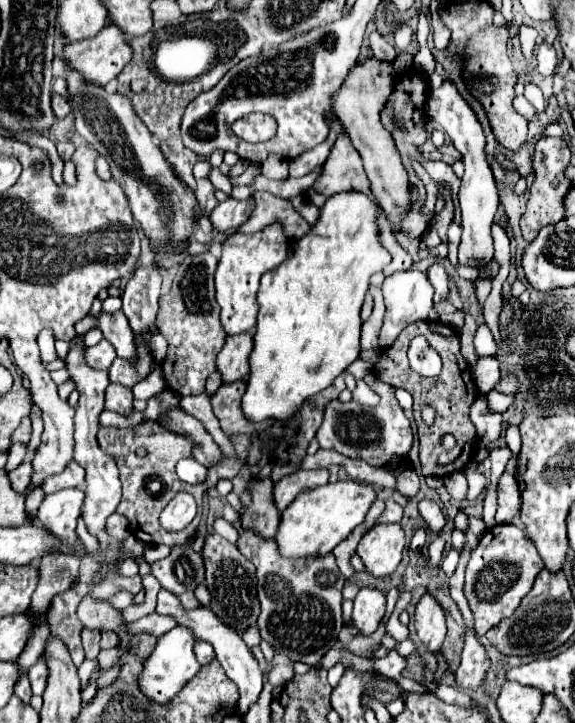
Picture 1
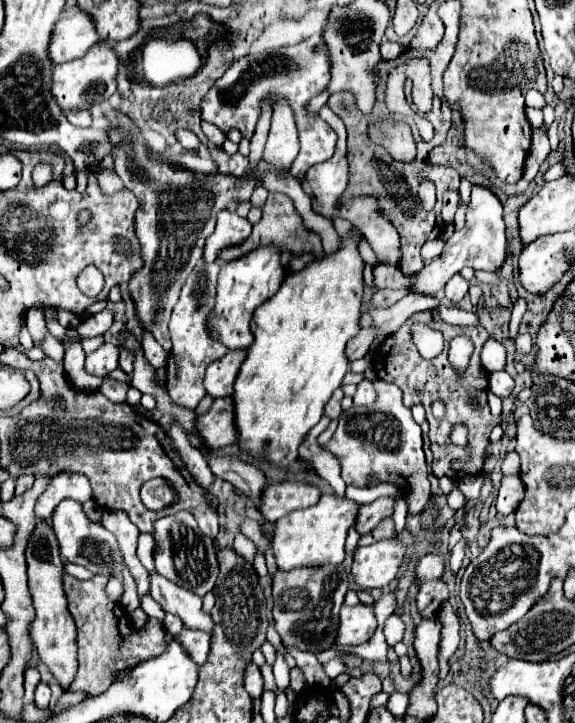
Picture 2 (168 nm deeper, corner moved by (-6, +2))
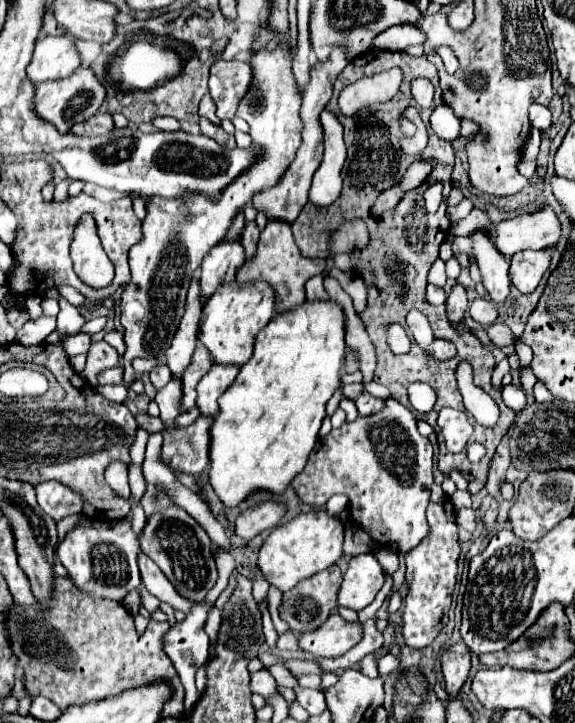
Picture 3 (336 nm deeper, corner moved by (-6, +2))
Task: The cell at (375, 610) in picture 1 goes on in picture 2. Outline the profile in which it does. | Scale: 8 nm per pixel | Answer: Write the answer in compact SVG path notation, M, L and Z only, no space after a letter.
M356 605L340 609L340 625L336 633L336 645L360 645L366 643L376 629L372 607Z

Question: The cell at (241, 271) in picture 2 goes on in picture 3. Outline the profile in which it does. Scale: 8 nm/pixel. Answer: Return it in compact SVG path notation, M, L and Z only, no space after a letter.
M254 281L242 289L242 285L218 285L210 301L202 309L200 317L200 333L198 339L210 349L216 363L232 363L232 365L244 365L250 359L252 345L254 345L254 333L274 317L276 307L276 293L270 283L266 281Z

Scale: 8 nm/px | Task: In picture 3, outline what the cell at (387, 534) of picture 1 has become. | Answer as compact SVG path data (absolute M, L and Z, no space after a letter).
M372 553L352 557L338 593L338 605L350 607L354 611L364 609L374 601L376 593L384 585L384 579L386 571Z

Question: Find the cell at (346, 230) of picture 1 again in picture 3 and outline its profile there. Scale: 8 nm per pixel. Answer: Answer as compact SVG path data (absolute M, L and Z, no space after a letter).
M304 301L302 305L278 313L256 335L254 353L246 365L240 367L238 377L220 397L220 413L214 417L210 429L210 485L228 507L236 507L256 489L282 493L294 475L304 469L310 451L318 439L320 423L326 417L324 407L336 389L342 387L342 359L346 353L346 317L334 301Z

